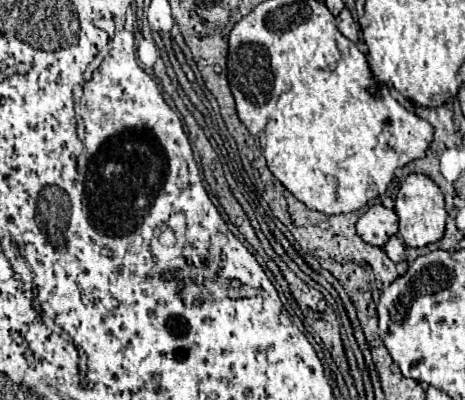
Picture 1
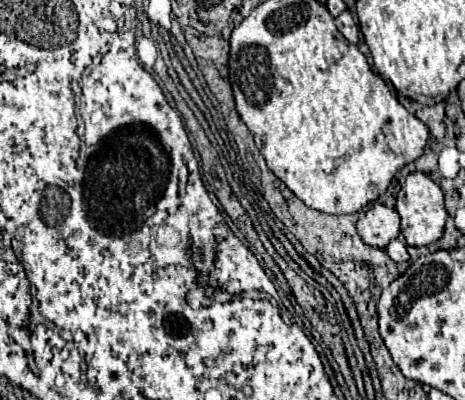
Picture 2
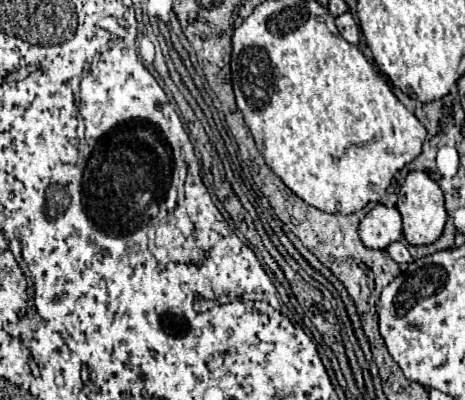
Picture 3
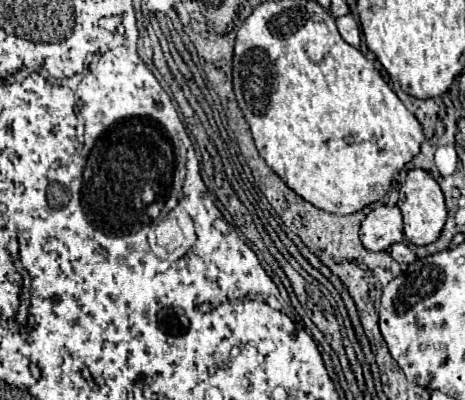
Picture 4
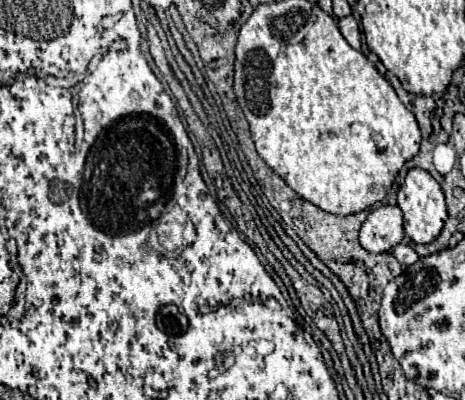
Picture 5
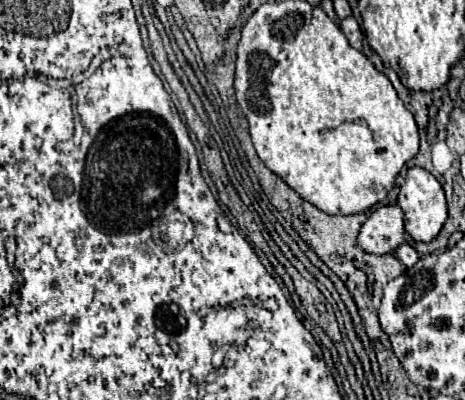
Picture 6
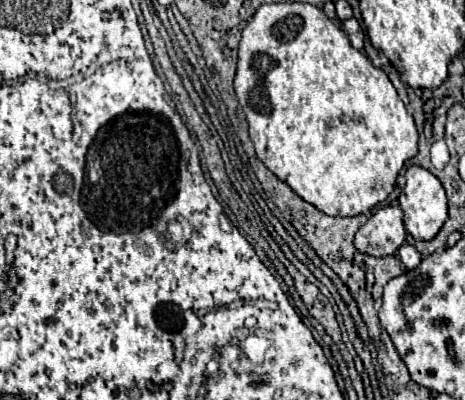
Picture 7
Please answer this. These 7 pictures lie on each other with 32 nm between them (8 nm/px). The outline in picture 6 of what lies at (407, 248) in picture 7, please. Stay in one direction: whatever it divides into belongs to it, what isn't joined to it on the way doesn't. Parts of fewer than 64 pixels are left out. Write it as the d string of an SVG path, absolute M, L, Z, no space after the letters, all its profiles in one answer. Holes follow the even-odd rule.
M400 244L400 246L396 248L394 256L396 256L406 268L410 268L410 266L414 266L414 264L418 262L418 252L416 252L410 244Z

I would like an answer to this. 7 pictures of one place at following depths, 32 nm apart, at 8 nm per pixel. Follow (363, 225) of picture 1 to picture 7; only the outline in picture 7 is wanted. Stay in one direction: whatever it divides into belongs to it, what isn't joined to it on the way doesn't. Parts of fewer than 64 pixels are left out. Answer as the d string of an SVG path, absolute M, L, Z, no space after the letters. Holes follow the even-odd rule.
M384 206L360 226L354 246L370 256L388 256L394 254L404 240L406 230L402 224L402 210L398 206Z

